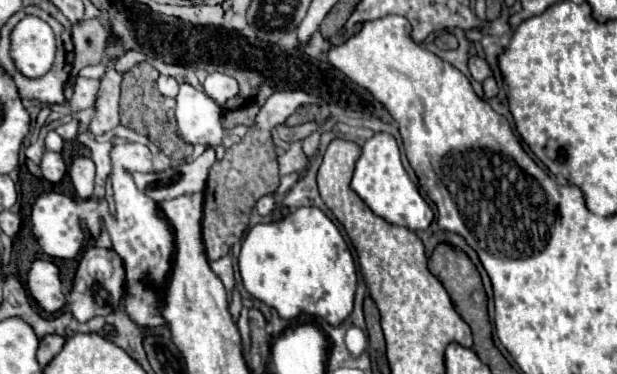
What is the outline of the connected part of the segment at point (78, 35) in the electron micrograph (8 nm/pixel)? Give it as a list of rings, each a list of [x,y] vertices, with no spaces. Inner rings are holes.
[[[80,20],[72,26],[72,42],[74,42],[74,64],[72,76],[76,76],[84,66],[98,64],[104,58],[108,30],[100,20]]]

